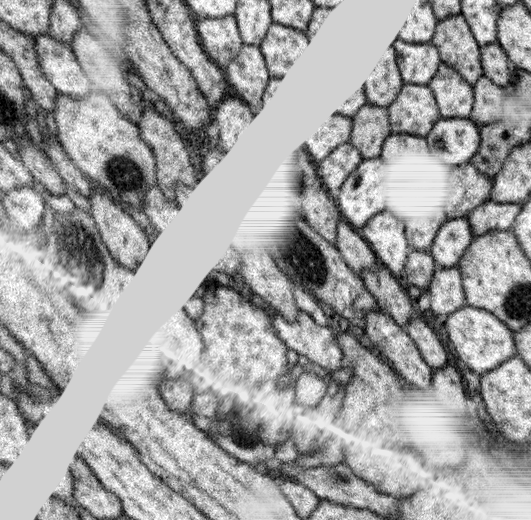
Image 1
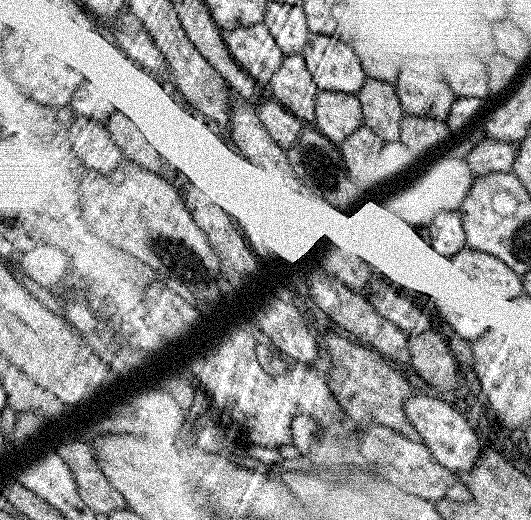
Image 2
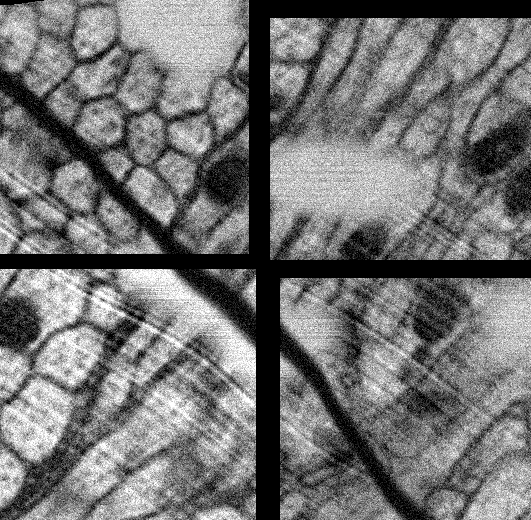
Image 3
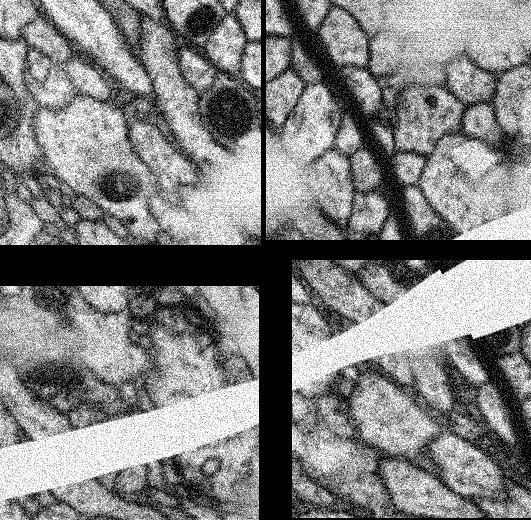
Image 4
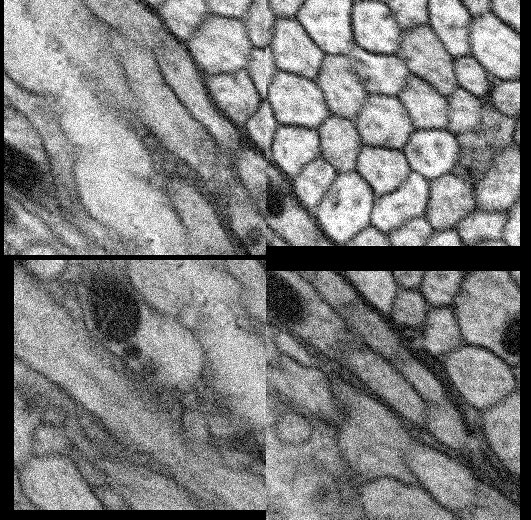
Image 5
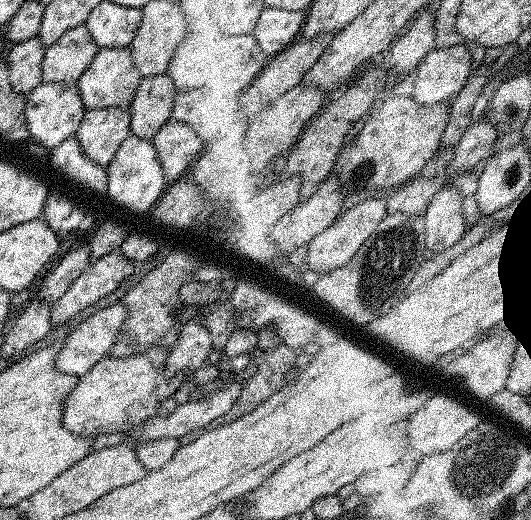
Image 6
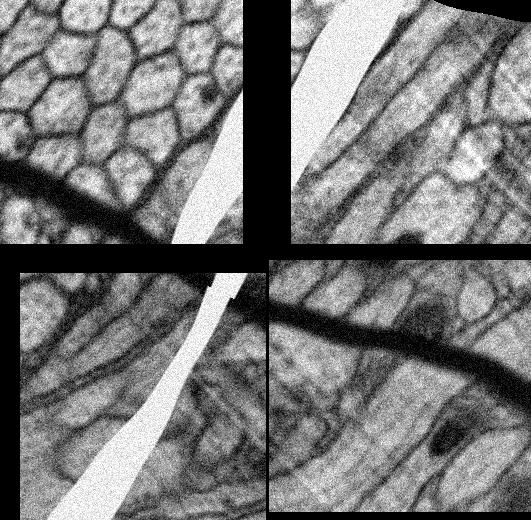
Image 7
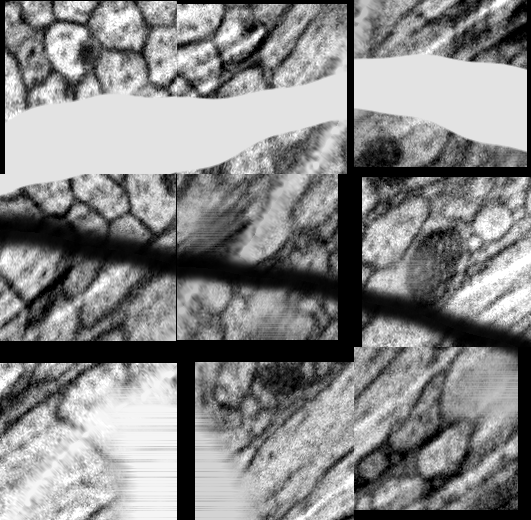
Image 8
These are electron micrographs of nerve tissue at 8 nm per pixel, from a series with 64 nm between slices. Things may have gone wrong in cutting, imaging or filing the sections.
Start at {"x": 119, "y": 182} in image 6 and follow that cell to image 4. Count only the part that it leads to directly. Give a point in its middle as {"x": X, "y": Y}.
{"x": 312, "y": 127}

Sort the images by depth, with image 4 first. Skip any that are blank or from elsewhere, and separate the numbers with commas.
4, 3, 2, 5, 1, 8, 7, 6

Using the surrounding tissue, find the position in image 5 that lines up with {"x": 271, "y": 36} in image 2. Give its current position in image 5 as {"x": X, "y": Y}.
{"x": 250, "y": 81}

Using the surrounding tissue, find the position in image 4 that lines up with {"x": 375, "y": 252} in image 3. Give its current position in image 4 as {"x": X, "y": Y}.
{"x": 99, "y": 192}

